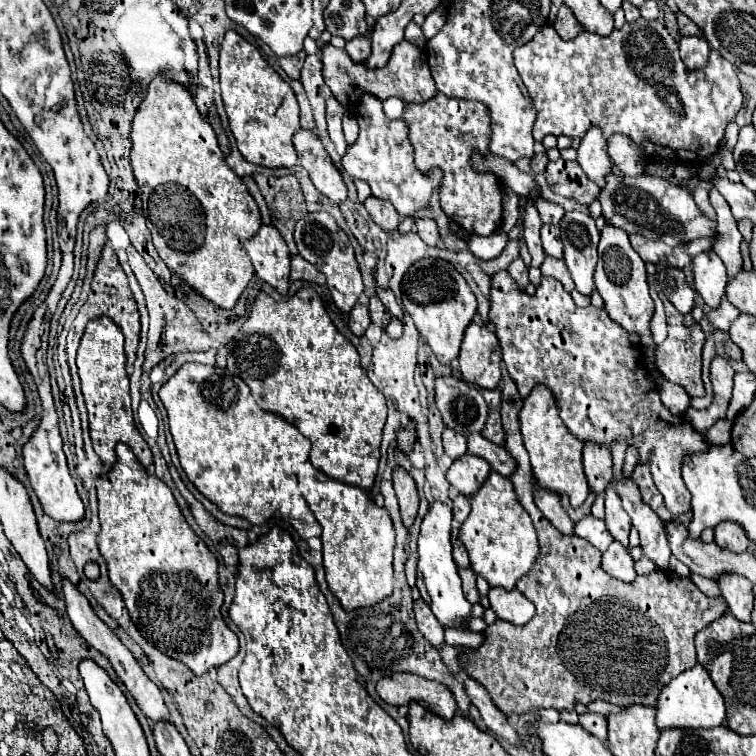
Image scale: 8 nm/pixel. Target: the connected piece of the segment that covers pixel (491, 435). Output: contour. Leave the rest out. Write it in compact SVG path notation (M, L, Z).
M492 408L488 414L488 422L482 430L482 436L494 444L504 444L504 428L502 428L502 420L500 420L500 408Z

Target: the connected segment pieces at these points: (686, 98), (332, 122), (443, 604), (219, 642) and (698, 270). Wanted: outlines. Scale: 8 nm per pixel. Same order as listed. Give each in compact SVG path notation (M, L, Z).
M642 16L636 22L626 22L620 30L612 30L608 38L580 32L570 42L562 40L556 30L546 24L534 40L514 50L514 64L538 110L534 138L542 140L546 134L554 134L558 136L560 150L572 144L570 138L584 138L590 128L598 126L604 138L624 134L642 146L648 156L658 156L658 148L668 148L674 152L676 162L706 162L718 152L724 128L736 118L742 106L738 70L722 58L720 52L712 50L704 68L688 70L666 26L658 20L648 22Z
M328 98L326 102L326 118L328 118L328 132L330 132L330 138L336 146L336 152L340 156L346 154L346 148L348 148L348 142L342 134L342 116L344 116L344 106L336 100L336 98Z
M434 502L422 522L418 538L418 566L416 566L416 586L424 602L432 608L434 616L444 628L466 630L468 620L472 618L472 604L466 600L458 576L458 568L452 560L452 542L450 542L450 522L452 512L444 502Z
M118 444L116 464L108 474L96 478L96 490L102 524L98 548L108 562L110 582L120 590L138 632L162 654L184 662L196 676L232 660L238 654L238 636L226 626L220 614L224 594L218 584L218 560L184 522L170 488L160 478L146 472L130 446Z
M708 250L698 254L692 260L692 266L694 266L694 290L702 296L702 300L710 308L718 306L728 282L724 262L718 258L714 250Z

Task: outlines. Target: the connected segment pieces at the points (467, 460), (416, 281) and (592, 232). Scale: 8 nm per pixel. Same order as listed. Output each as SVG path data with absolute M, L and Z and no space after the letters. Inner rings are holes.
M464 454L452 462L450 470L446 472L446 478L460 494L472 498L472 494L484 484L488 474L490 474L490 464L486 460L472 454Z
M424 258L414 262L402 280L402 304L438 360L442 364L450 364L458 356L464 330L476 314L476 298L462 274L458 274L458 270L448 260ZM412 272L414 276L410 278Z
M566 212L562 222L562 244L564 244L564 262L574 280L574 286L580 294L590 296L594 286L594 268L598 262L598 240L600 234L594 226L594 218L586 212Z

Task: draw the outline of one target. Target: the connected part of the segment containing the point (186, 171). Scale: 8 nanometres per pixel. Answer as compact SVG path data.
M154 78L148 94L136 110L132 122L132 168L136 182L142 190L142 202L152 232L154 246L166 266L178 274L188 286L198 290L204 298L220 308L234 308L236 300L254 276L250 256L244 250L244 242L260 230L260 210L254 198L248 194L242 178L226 164L222 150L218 148L212 126L200 116L190 92L166 78Z

